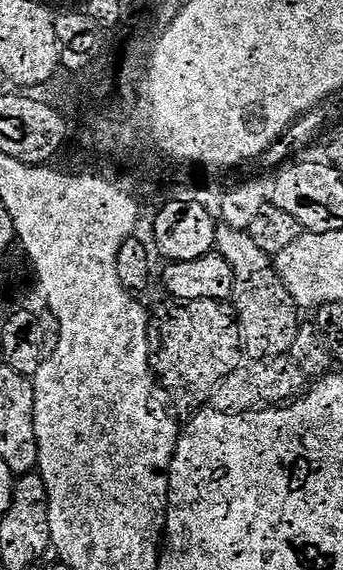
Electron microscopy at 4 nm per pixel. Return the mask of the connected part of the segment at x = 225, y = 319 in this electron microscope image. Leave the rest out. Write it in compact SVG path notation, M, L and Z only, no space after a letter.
M220 299L164 302L151 315L151 362L157 382L169 395L172 410L178 416L192 417L212 400L217 386L242 366L243 350L237 312L232 302Z

